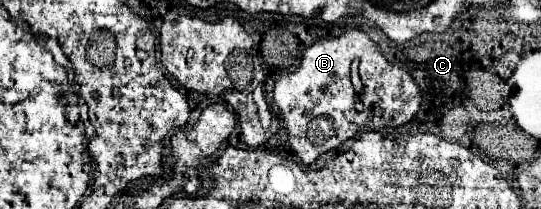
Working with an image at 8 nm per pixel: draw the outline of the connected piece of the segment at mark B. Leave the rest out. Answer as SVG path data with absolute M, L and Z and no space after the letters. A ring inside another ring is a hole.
M359 29L348 30L338 37L332 37L332 40L320 40L306 46L300 66L276 80L274 100L286 124L290 146L304 164L312 164L328 150L336 150L365 126L371 129L403 126L412 120L422 104L420 88L414 84L410 74L394 65L390 71L390 63L382 56L378 45ZM353 58L360 60L360 78L364 84L360 94L360 100L364 102L364 110L361 111L354 110L356 94L350 82Z

